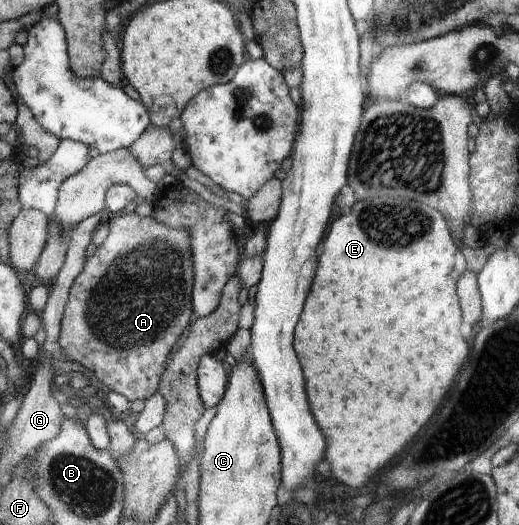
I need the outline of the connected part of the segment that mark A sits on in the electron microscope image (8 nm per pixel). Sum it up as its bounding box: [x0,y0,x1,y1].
[60,212,198,402]

